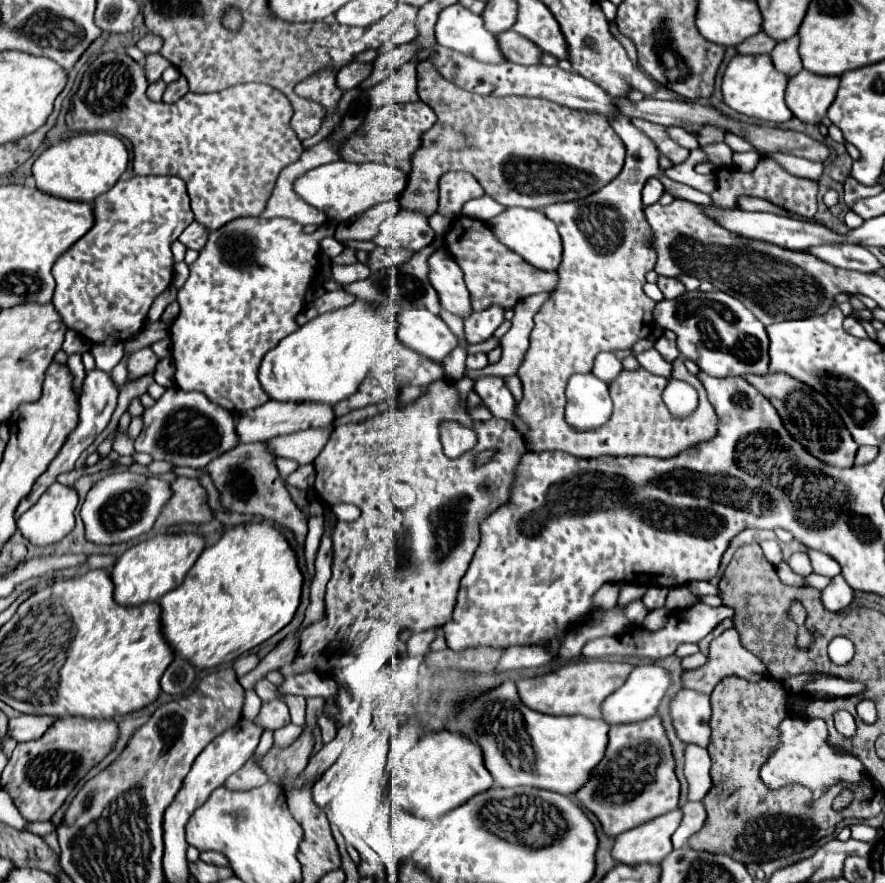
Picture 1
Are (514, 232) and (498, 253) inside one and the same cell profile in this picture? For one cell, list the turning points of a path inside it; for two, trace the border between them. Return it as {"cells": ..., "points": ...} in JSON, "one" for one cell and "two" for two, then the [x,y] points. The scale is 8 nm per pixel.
{"cells":"two","points":[[488,223],[495,236],[505,246],[514,250],[519,256],[522,256],[525,262],[531,264],[532,267],[545,272],[557,271]]}

